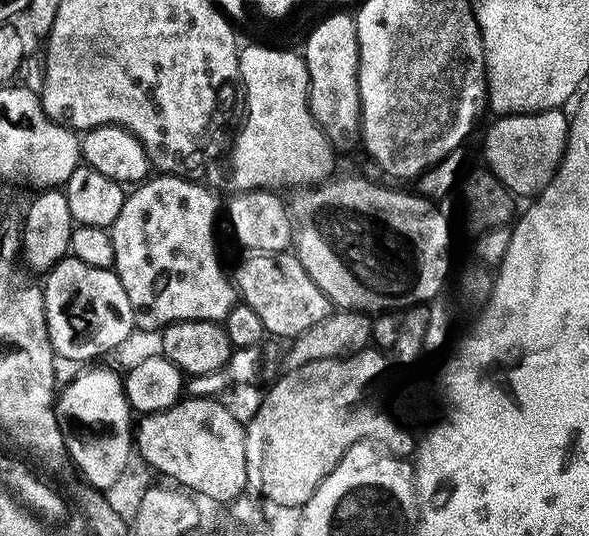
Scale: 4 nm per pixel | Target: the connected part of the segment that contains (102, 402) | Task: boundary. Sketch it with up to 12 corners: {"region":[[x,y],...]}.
{"region":[[95,367],[57,399],[68,458],[110,491],[134,448],[124,380]]}

